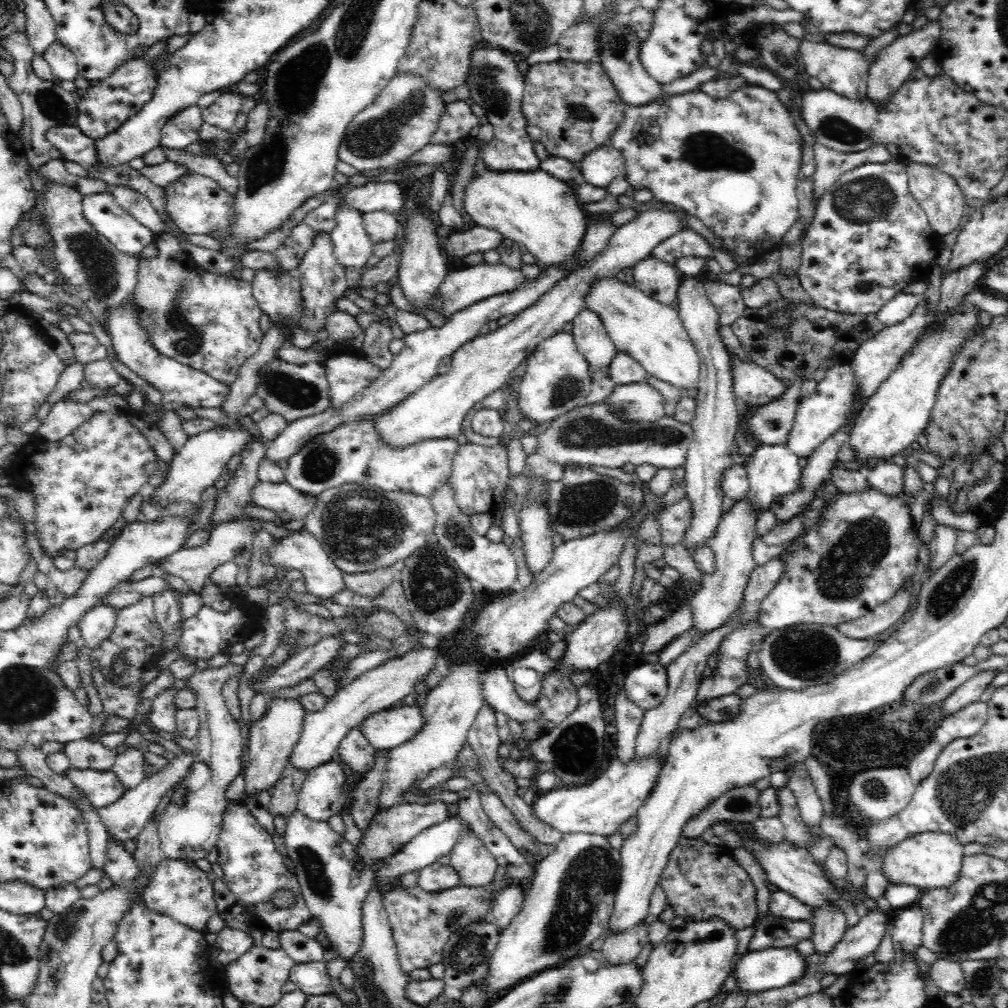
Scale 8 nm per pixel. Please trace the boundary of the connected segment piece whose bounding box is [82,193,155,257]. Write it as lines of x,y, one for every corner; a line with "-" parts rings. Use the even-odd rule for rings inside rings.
110,193
83,196
82,204
85,219
120,252
136,257
152,244
155,234
120,208

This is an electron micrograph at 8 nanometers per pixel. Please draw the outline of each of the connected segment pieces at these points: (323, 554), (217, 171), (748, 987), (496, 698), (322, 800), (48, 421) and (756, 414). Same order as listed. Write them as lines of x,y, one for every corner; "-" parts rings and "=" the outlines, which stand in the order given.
306,528
294,531
288,537
281,538
267,550
267,564
274,567
290,568
300,570
306,580
307,592
320,596
320,598
330,598
336,592
344,588
342,581
342,571
336,566
336,563
328,556
326,550
320,541
=
167,146
160,147
162,147
162,151
164,151
164,155
166,155
166,161
184,165
190,173
209,176
211,179
214,179
222,189
232,195
238,192
238,179
230,176
230,174
226,172
222,161
218,161
214,159
214,157
208,157
204,154
192,154
185,150
176,150
168,148
=
768,948
765,950
748,950
740,958
736,958
731,974
736,979
736,988
744,993
755,993
773,988
788,986
790,982
798,980
806,972
805,957
790,948
=
498,666
488,667
482,679
485,703
495,712
503,712
509,720
516,720
521,724
526,722
539,724
543,713
535,702
526,702
520,698
507,670
=
330,758
328,762
318,764
312,770
308,770
306,780
304,780
302,788
297,794
298,811
314,821
327,822
331,816
339,815
341,802
343,801
340,795
342,794
344,780
344,771
341,763
338,763
334,758
=
63,399
54,403
54,407
36,430
36,436
50,442
62,440
93,414
89,404
65,402
=
796,382
774,401
740,412
738,426
744,437
756,437
762,445
787,444
787,436
793,427
800,402
801,385
802,383

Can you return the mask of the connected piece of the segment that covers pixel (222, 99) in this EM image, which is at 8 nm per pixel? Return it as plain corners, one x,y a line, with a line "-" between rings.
225,93
214,100
208,108
202,109
204,123
215,126
220,130
231,130
235,128
236,116
240,112
240,100
243,95

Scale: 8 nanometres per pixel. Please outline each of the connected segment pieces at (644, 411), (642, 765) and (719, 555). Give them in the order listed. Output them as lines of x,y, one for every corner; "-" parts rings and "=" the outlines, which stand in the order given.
644,380
641,383
618,384
612,393
600,404
604,404
614,416
622,421
654,422
666,416
664,412
665,400
663,396
=
654,755
643,759
630,759
626,763
612,760
604,773
592,783
571,788
554,789
547,781
544,794
529,797
533,816
539,821
564,834
598,834
608,837
637,811
648,799
658,780
664,761
=
747,494
740,500
734,500
731,508
724,511
715,535
709,540
709,546
715,556
716,570
711,575
702,577
701,588
691,599
693,625
699,630
699,636
710,632
716,626
722,626
724,620
735,612
746,588
750,572
756,568
752,559
752,539
757,534
759,510
747,500

